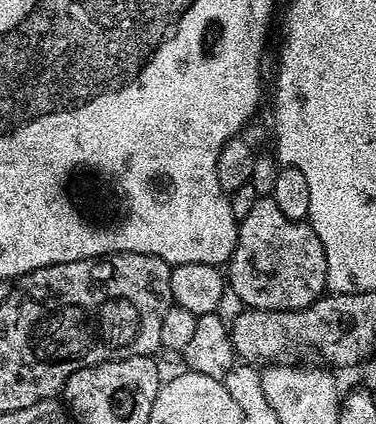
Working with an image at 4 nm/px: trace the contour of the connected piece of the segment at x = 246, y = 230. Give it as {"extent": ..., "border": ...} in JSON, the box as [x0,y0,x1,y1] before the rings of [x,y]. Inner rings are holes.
{"extent":[225,195,327,309],"border":[[[270,195],[260,196],[249,207],[249,215],[239,222],[239,234],[231,260],[225,265],[225,281],[249,309],[307,309],[314,301],[324,296],[327,289],[327,264],[325,247],[307,221],[294,221],[282,214]]]}

